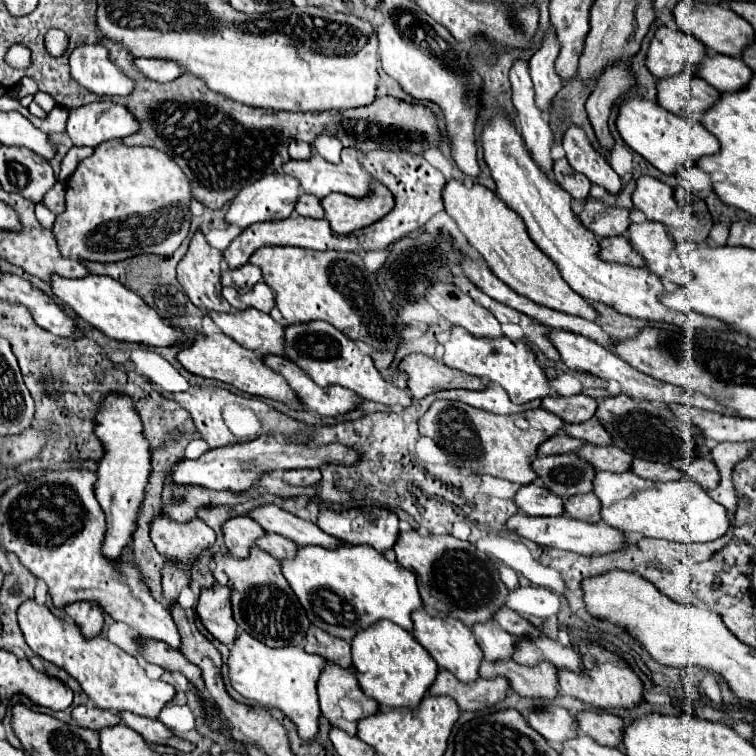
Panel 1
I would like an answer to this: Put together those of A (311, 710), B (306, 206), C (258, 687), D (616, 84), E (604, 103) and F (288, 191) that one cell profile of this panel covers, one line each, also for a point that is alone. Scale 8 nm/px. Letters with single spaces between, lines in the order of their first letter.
A C
B
D E
F

